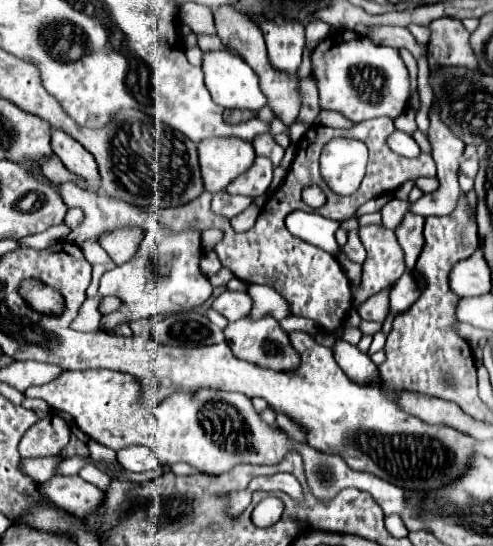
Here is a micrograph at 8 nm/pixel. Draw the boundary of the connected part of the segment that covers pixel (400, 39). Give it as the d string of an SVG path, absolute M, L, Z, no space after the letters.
M369 27L365 35L377 45L389 45L389 47L399 47L399 49L405 47L413 53L415 59L425 55L425 49L413 39L407 27Z

